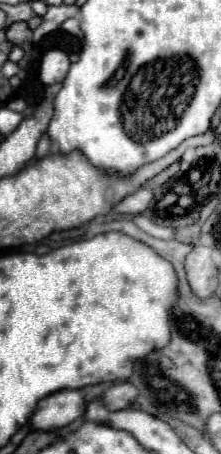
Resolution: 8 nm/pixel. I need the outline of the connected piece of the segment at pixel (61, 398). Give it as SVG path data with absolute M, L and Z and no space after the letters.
M57 391L41 399L31 415L31 425L41 431L63 429L73 423L83 413L83 395L81 391Z

